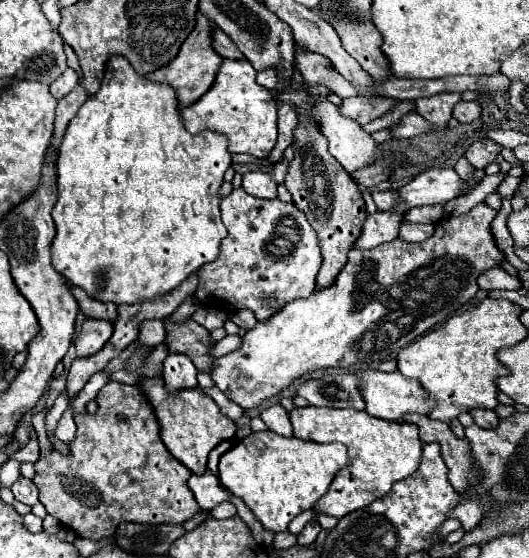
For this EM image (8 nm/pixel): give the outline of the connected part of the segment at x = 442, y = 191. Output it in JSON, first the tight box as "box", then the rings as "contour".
{"box":[394,167,462,213],"contour":[[[452,167],[428,169],[398,191],[400,203],[394,207],[394,211],[406,213],[408,209],[418,207],[418,205],[448,203],[460,197],[462,193],[460,189],[462,189],[462,181]]]}

